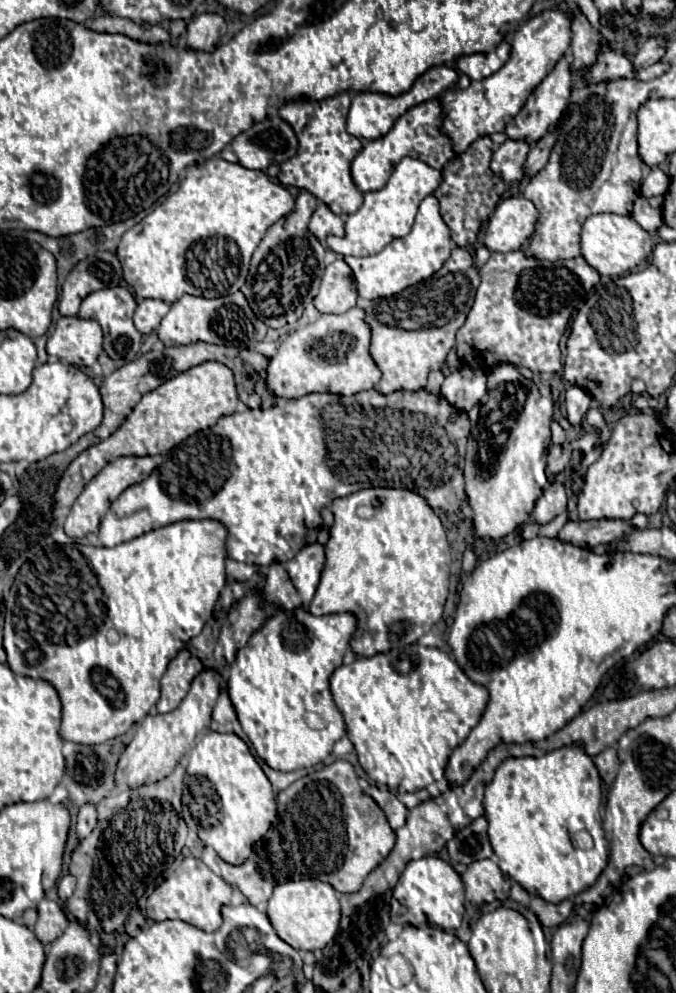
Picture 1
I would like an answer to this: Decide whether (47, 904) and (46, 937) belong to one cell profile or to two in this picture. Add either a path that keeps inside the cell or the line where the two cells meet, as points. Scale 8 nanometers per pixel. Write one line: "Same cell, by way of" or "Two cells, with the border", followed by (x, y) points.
Same cell, by way of (41, 922)

